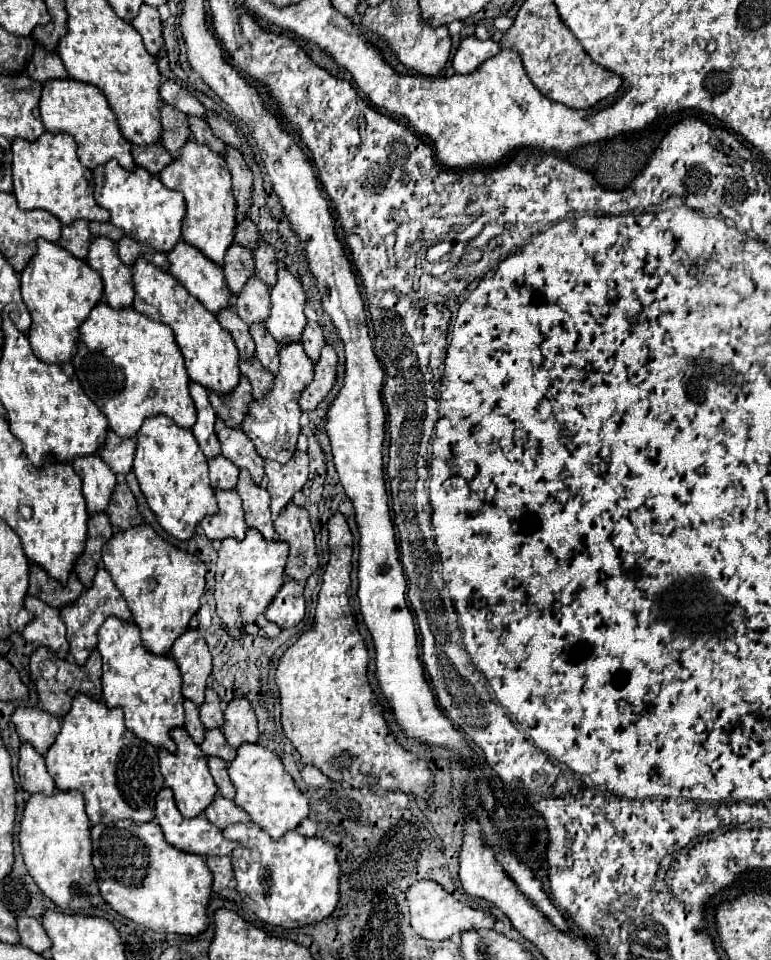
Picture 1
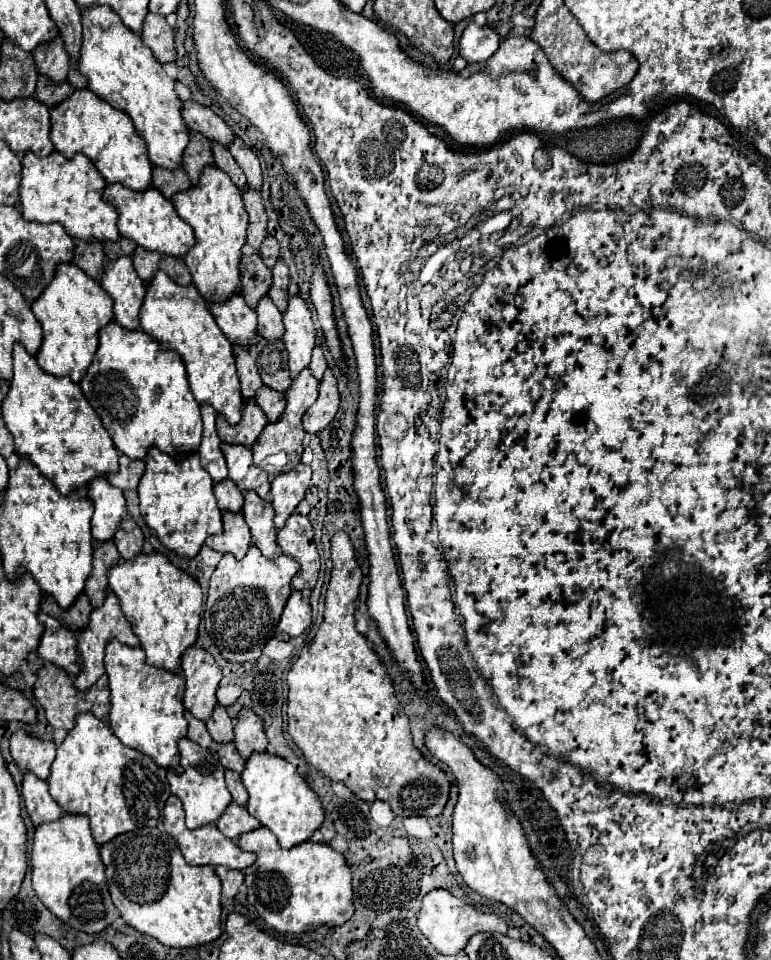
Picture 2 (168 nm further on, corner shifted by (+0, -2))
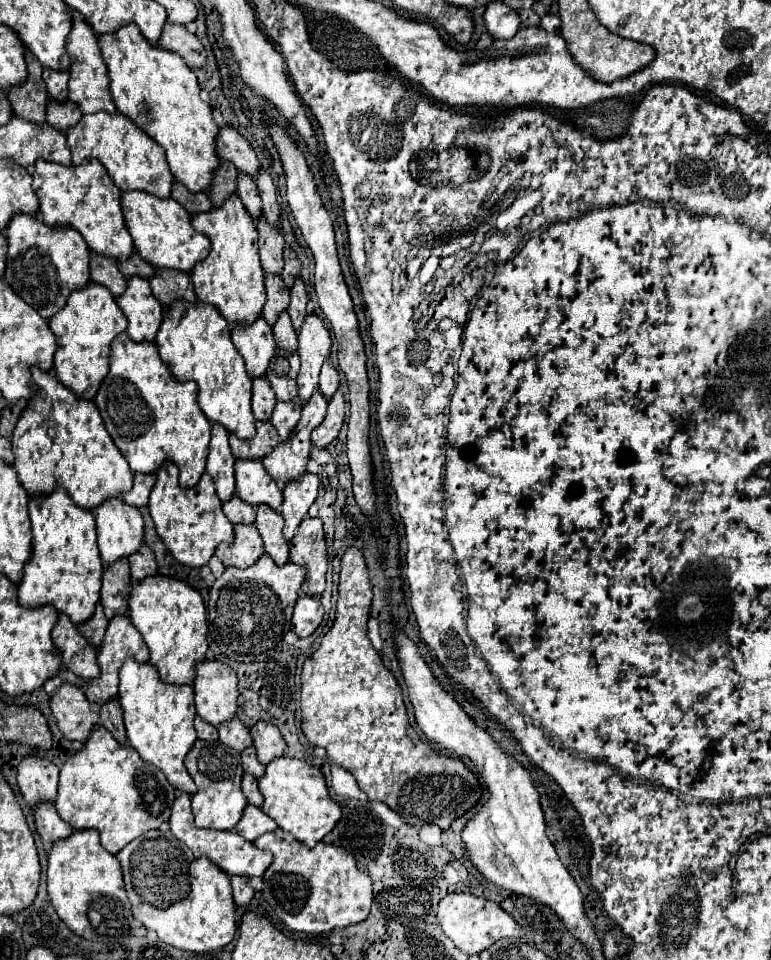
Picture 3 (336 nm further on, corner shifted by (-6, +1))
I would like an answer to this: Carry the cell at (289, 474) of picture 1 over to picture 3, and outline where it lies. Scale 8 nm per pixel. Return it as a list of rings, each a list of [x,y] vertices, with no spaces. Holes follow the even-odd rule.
[[[303,473],[299,479],[293,479],[285,483],[283,487],[283,505],[281,505],[281,515],[285,519],[283,527],[283,537],[287,541],[293,539],[295,529],[307,515],[307,509],[317,497],[317,487],[319,487],[319,477],[313,473]]]

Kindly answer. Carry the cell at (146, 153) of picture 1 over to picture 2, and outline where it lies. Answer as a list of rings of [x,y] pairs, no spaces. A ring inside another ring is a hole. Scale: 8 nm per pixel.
[[[155,166],[153,188],[157,188],[167,200],[171,200],[173,192],[183,192],[185,188],[191,188],[191,182],[183,170],[165,170],[165,168]]]

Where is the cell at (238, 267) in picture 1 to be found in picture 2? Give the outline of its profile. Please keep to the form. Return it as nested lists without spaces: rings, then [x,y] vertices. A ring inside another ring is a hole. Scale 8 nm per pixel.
[[[259,254],[243,256],[241,260],[241,284],[243,284],[243,298],[249,308],[257,306],[257,300],[265,296],[273,284],[271,270],[263,264]]]

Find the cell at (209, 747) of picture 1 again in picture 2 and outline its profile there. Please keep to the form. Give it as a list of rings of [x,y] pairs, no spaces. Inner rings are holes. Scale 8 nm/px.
[[[219,744],[219,746],[217,746],[217,752],[219,752],[221,764],[223,764],[227,770],[241,772],[241,770],[245,768],[245,760],[243,760],[241,754],[237,752],[235,744]]]

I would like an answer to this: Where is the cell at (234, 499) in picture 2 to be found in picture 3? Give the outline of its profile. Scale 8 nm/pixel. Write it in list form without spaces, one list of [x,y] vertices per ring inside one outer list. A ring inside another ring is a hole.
[[[233,495],[227,503],[223,503],[223,513],[231,523],[253,523],[255,521],[255,507]]]

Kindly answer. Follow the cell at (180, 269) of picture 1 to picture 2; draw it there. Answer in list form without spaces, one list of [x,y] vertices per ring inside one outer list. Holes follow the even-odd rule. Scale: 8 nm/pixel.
[[[231,296],[225,304],[209,304],[219,328],[231,340],[231,344],[249,348],[257,338],[257,314],[251,310],[243,296]]]

